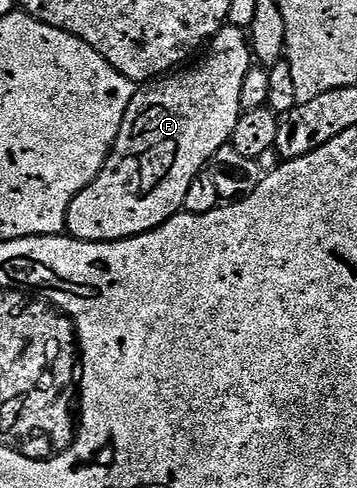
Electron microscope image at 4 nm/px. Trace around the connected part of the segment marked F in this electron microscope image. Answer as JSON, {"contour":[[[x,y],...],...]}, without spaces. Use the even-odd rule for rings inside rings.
{"contour":[[[224,26],[215,35],[214,40],[210,41],[206,52],[207,57],[200,64],[192,63],[186,70],[176,71],[166,78],[159,78],[154,82],[148,83],[144,87],[147,88],[144,92],[143,89],[136,91],[135,96],[129,102],[129,110],[125,110],[125,118],[121,122],[121,130],[117,134],[111,153],[108,154],[106,162],[103,163],[103,169],[99,171],[99,176],[89,186],[85,186],[85,190],[78,192],[69,206],[66,231],[74,236],[76,240],[128,240],[130,236],[140,236],[142,232],[151,232],[153,229],[159,228],[171,216],[179,215],[185,198],[189,194],[189,186],[193,186],[193,178],[200,175],[210,165],[213,154],[217,154],[217,150],[221,150],[231,142],[231,135],[243,112],[241,88],[245,85],[245,76],[249,74],[253,65],[248,33],[241,28]]]}

